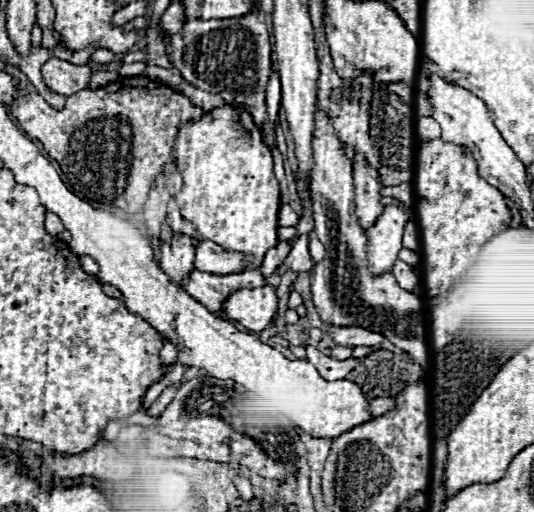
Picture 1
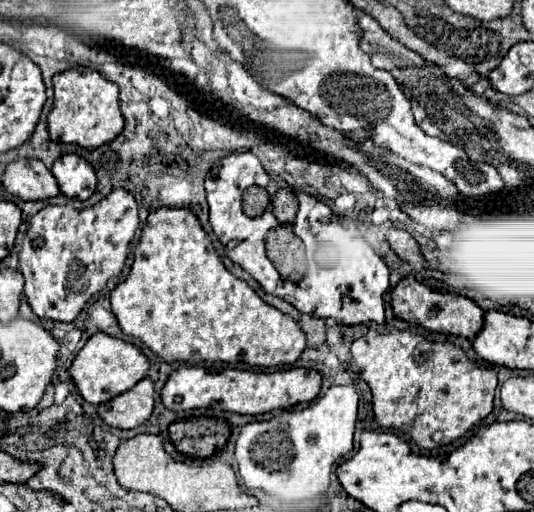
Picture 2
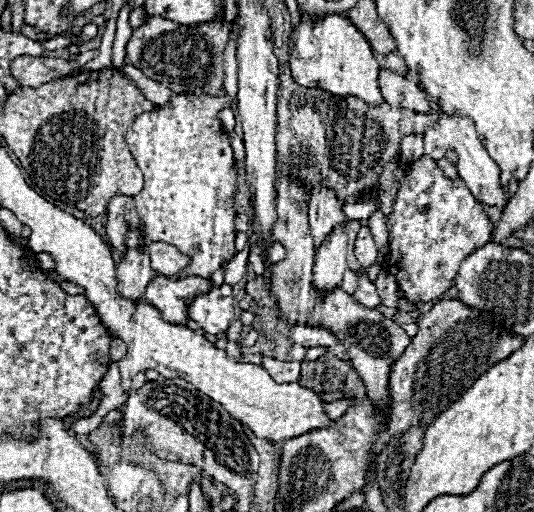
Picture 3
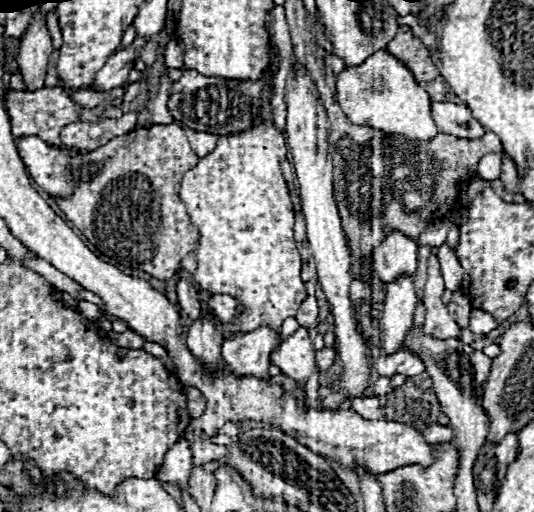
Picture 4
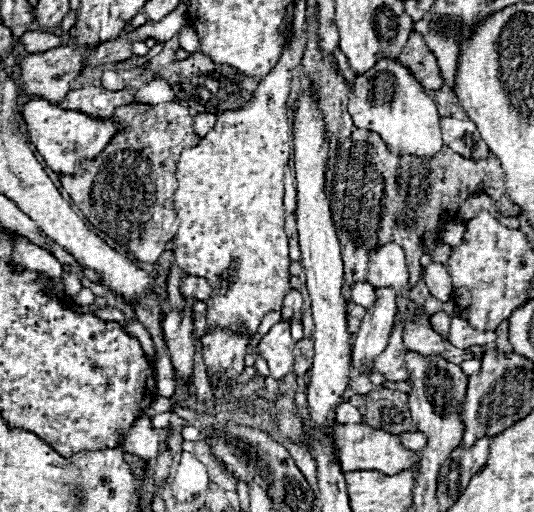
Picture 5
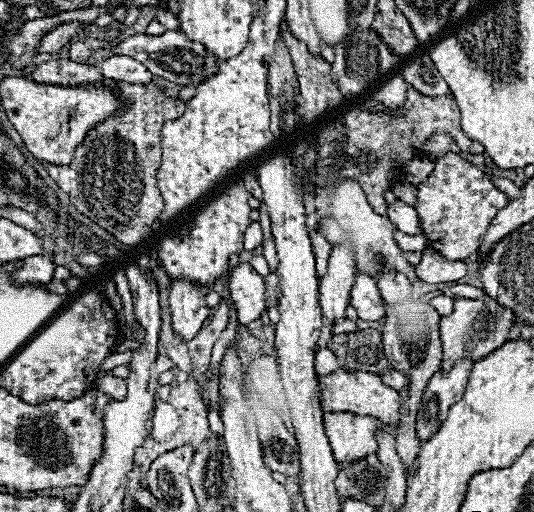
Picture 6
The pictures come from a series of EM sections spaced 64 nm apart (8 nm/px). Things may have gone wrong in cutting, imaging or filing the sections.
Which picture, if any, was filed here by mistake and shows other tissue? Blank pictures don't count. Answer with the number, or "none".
2

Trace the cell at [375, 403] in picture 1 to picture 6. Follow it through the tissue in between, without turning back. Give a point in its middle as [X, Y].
[394, 380]

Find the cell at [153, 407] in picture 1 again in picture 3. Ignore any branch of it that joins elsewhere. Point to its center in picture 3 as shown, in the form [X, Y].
[276, 412]

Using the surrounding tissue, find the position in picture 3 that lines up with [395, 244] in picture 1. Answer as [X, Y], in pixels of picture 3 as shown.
[344, 250]

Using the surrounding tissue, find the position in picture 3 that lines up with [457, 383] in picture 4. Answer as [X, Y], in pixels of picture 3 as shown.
[377, 358]

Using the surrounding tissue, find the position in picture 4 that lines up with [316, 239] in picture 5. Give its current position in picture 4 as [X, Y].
[327, 243]

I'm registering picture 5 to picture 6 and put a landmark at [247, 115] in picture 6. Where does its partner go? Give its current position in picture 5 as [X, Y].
[266, 139]

